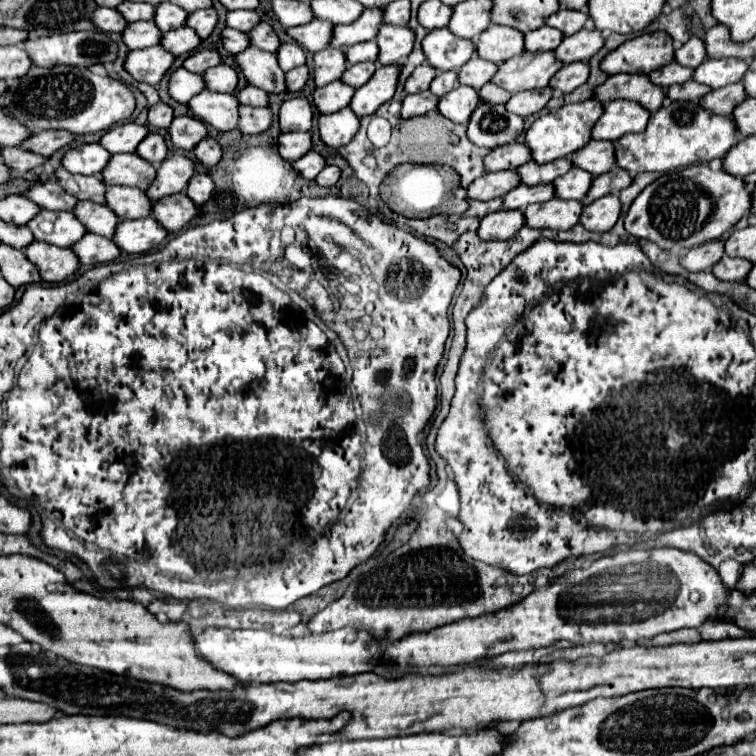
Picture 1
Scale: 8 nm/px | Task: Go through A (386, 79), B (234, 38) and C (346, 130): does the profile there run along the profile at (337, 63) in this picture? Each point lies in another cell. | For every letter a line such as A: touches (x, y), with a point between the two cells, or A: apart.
A: apart
B: apart
C: apart

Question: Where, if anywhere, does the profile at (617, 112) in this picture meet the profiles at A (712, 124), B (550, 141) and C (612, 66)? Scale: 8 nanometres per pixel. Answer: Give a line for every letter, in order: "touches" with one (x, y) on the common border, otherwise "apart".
A: touches (635, 132)
B: touches (597, 120)
C: apart

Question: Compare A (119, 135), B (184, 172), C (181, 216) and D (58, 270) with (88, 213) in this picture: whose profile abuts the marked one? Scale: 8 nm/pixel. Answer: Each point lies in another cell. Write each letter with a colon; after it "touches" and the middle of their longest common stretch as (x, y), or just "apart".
A: apart
B: apart
C: apart
D: apart

